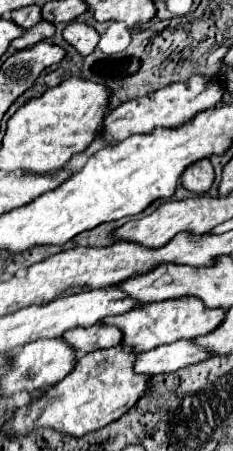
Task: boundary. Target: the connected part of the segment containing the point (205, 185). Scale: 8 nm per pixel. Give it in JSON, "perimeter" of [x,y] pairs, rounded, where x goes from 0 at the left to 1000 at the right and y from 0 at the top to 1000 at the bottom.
{"perimeter":[[[858,353],[807,366],[773,392],[773,406],[841,432],[876,432],[901,419],[910,401],[918,401],[918,379],[901,353]]]}

